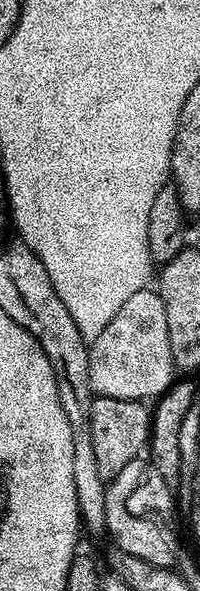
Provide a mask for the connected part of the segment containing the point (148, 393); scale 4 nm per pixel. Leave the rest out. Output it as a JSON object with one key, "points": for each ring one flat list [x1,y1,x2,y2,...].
{"points":[[156,289,135,292,89,346,89,379,94,395,115,400,156,400,173,385,175,367,167,336,167,308]]}

